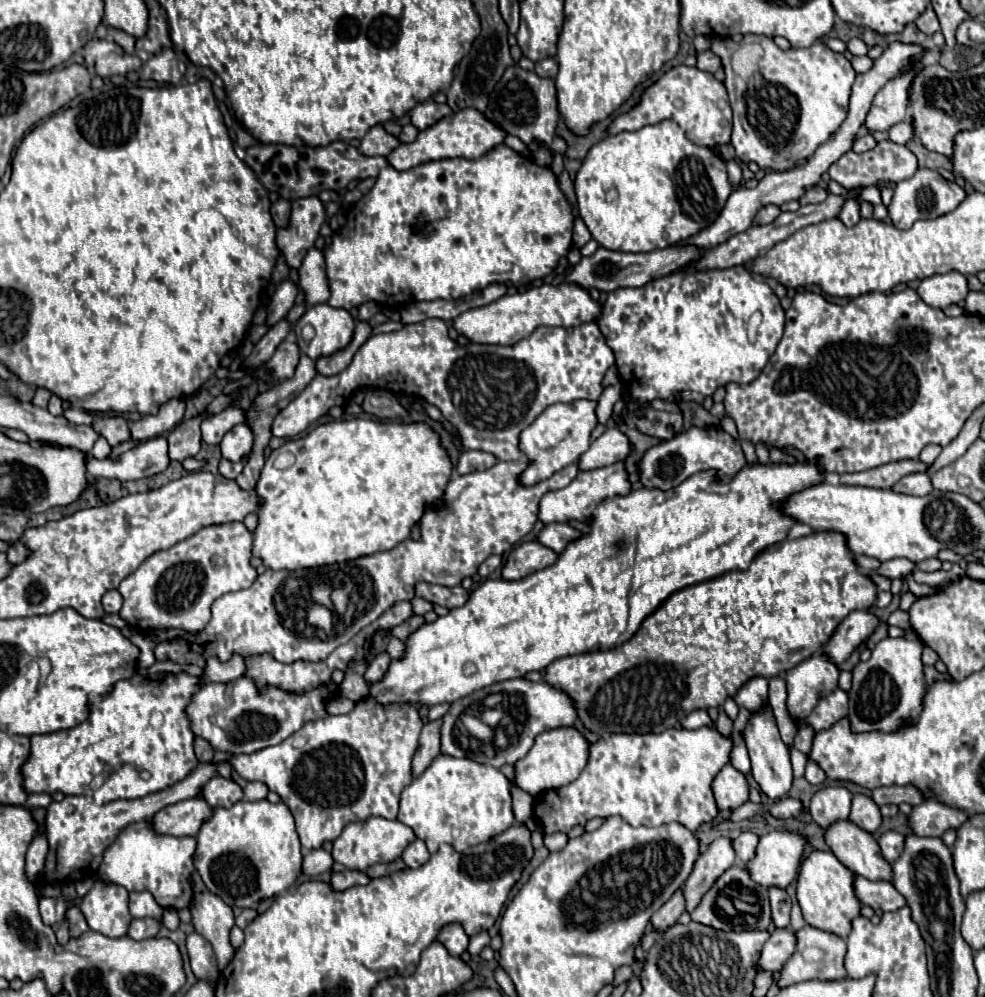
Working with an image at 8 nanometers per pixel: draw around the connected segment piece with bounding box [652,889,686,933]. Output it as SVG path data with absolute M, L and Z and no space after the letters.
M678 889L678 891L652 915L652 925L654 925L654 929L658 929L658 931L662 933L662 931L668 929L670 925L678 923L678 917L682 915L684 909L686 909L684 895L682 895L682 889Z

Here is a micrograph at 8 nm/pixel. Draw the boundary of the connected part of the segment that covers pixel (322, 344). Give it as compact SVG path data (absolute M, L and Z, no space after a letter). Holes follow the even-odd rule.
M328 303L314 305L306 309L306 313L296 323L298 333L298 345L310 359L318 359L322 355L332 355L336 351L342 351L354 335L354 319L346 309L330 307ZM304 325L312 325L316 329L316 335L312 341L304 341L300 337L300 331Z

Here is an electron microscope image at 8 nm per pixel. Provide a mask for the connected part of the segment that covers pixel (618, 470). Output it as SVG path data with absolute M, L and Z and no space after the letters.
M624 461L612 463L602 469L594 469L594 471L580 471L570 485L566 485L564 489L558 489L558 491L550 491L542 497L540 509L538 509L538 519L542 523L556 523L556 521L564 523L568 519L576 519L576 521L584 523L584 513L588 513L588 509L592 509L594 503L600 503L612 495L624 495L630 491L632 491L632 485L628 481Z

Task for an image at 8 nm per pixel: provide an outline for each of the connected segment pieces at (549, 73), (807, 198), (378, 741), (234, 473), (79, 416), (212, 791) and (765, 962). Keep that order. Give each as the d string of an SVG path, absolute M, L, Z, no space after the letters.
M548 57L544 61L538 61L536 63L536 75L538 77L548 77L548 79L554 79L556 73L558 73L558 61L554 57Z
M814 185L798 201L800 201L800 205L808 205L808 203L820 203L820 201L824 201L824 197L828 197L828 193L820 185Z
M364 697L346 715L308 721L300 731L292 733L278 745L264 747L252 755L236 755L230 765L246 781L262 781L270 791L278 793L294 815L300 843L306 851L322 847L324 841L334 841L352 821L364 821L372 815L396 819L400 793L412 783L412 755L418 745L422 721L414 705L380 707L372 697Z
M222 459L220 465L218 465L218 473L220 473L222 477L226 477L226 479L236 479L236 477L240 475L244 463L246 463L246 459L244 459L244 461L238 461L238 463L230 463L230 461L224 461L224 459Z
M76 407L64 409L64 417L72 423L78 423L78 425L90 425L92 423L92 415L88 411L82 411L82 409L76 409Z
M214 775L206 785L204 785L204 799L210 807L232 807L244 797L242 787L232 781L224 779L220 775Z
M774 929L770 933L768 941L762 947L760 959L758 959L758 971L780 971L780 965L792 955L792 949L796 949L796 941L792 941L790 929Z

